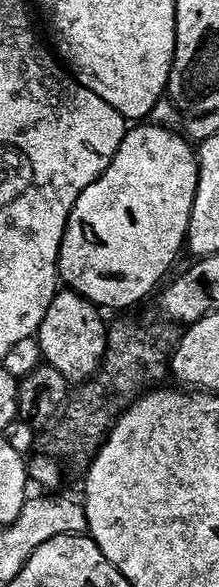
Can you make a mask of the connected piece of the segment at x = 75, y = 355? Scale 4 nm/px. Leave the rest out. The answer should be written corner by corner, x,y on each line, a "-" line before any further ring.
65,287
59,288
52,303
48,303
48,311
44,311
44,319
36,334
42,352
41,360
60,371
69,383
88,381
102,367
108,325
102,322
101,315
99,306
80,296
74,289

